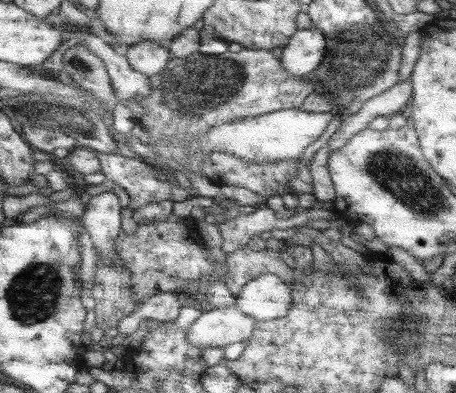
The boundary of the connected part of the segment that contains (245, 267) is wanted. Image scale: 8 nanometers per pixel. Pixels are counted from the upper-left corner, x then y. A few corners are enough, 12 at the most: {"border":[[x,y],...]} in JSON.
{"border":[[246,246],[227,255],[225,284],[238,296],[259,275],[290,284],[281,252]]}

